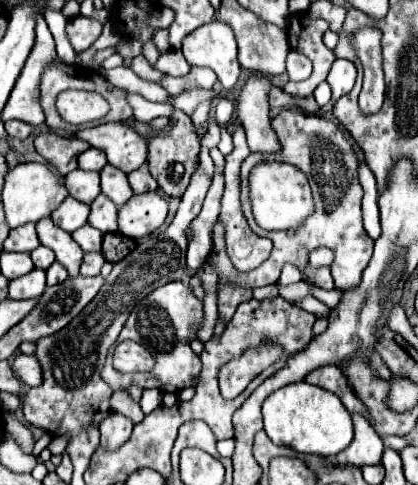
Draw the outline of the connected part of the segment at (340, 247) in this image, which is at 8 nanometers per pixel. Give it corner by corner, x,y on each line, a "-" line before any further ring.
297,108
283,110
279,116
271,120
271,128
275,130
279,138
279,152
271,154
271,160
289,162
303,170
311,182
313,198
315,198
315,214
305,220
305,224
297,230
277,230
269,232
263,230
261,236
267,236
273,240
271,256
255,270
251,272
237,272
225,251
225,239
223,224
217,220
211,238
213,248
207,258
207,262
213,266
217,274
217,290
223,286
241,286
241,288
255,288
255,286
267,286
275,284
279,280
281,268
285,262
295,264
299,270
309,262
309,252
313,248
325,246
335,252
335,260
331,264
335,286
345,290
351,286
357,286
361,280
363,270
367,268
371,254
373,254
373,240
367,236
363,222
361,222
361,186
357,184
357,154
353,152
351,144
343,136
341,126
335,120
327,120
319,114
303,114

